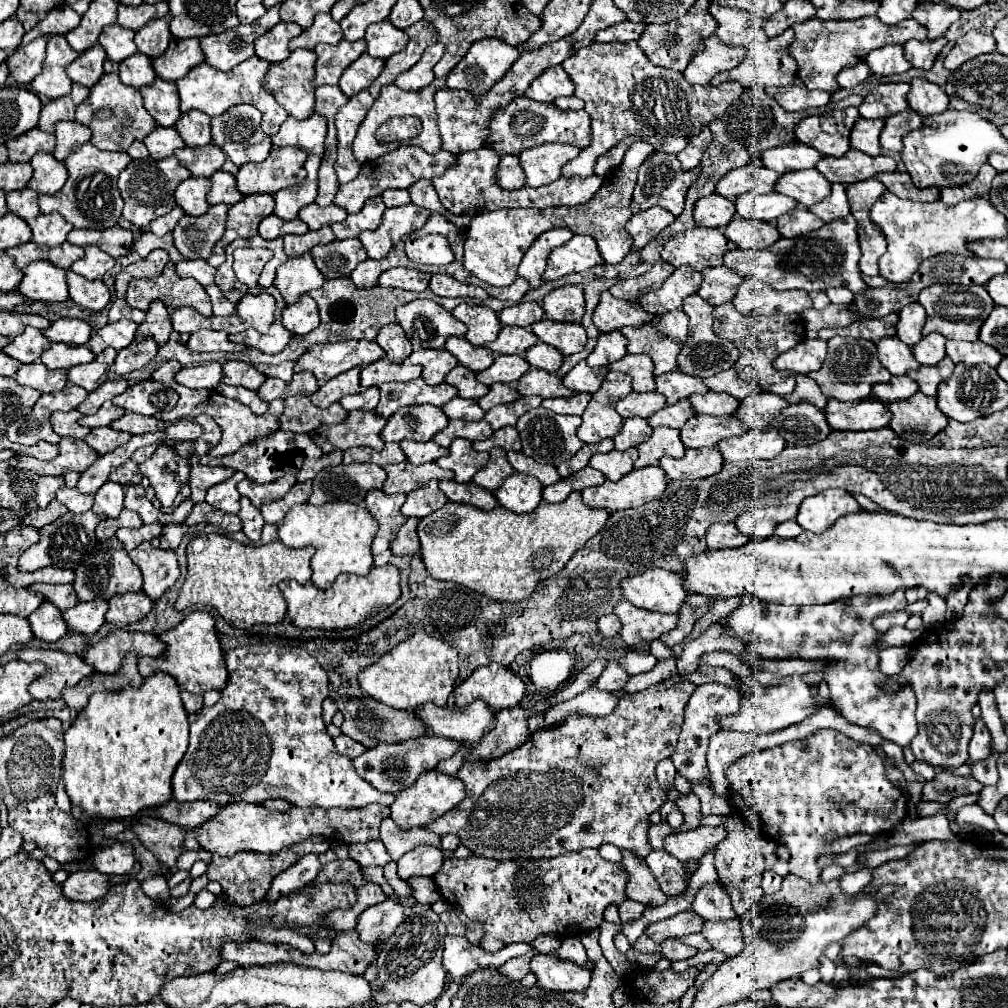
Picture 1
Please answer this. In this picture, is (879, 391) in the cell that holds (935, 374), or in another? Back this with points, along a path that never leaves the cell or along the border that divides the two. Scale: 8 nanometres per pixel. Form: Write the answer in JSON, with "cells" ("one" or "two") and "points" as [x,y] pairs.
{"cells":"two","points":[[907,374],[909,377],[911,377],[911,379],[914,379],[917,382],[917,385],[919,386],[920,390]]}

